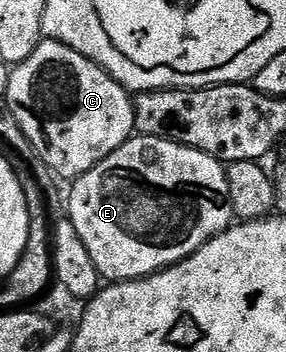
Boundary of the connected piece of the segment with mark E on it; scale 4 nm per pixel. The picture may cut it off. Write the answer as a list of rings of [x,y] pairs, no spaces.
[[[134,135],[128,141],[124,141],[114,153],[107,155],[107,159],[103,159],[98,165],[91,167],[91,171],[87,171],[82,177],[72,182],[73,190],[69,193],[67,219],[73,224],[75,231],[79,231],[79,239],[83,239],[87,251],[91,251],[91,259],[95,263],[97,272],[106,282],[138,281],[141,277],[150,277],[152,273],[160,273],[161,270],[187,259],[192,253],[199,251],[199,247],[203,247],[213,237],[219,236],[234,224],[235,218],[233,209],[229,205],[229,188],[225,171],[226,166],[222,162],[216,161],[211,155],[198,149],[180,145],[177,141]]]

